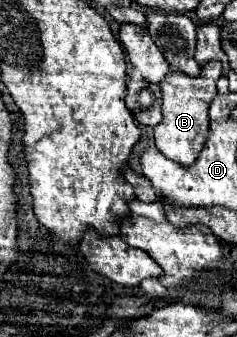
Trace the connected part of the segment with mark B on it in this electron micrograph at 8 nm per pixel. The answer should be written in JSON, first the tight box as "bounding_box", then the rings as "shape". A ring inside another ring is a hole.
{"bounding_box":[153,60,221,166],"shape":[[[209,60],[201,66],[201,74],[195,78],[189,78],[187,74],[181,72],[171,72],[169,78],[165,76],[159,86],[163,94],[163,120],[153,128],[155,134],[155,144],[161,150],[161,154],[169,156],[181,166],[191,166],[201,152],[201,146],[205,144],[205,134],[207,134],[207,122],[209,122],[209,102],[217,94],[217,80],[221,76],[221,62],[219,60]]]}

